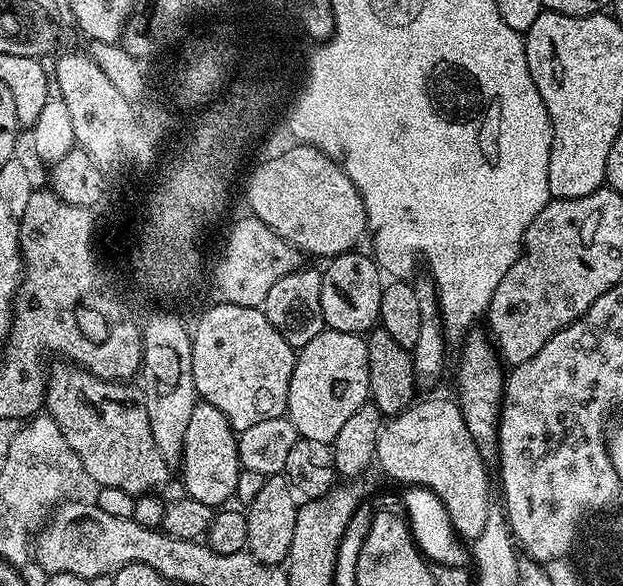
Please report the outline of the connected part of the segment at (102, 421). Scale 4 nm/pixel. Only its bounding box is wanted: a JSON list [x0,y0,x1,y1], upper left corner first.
[44,364,172,496]

